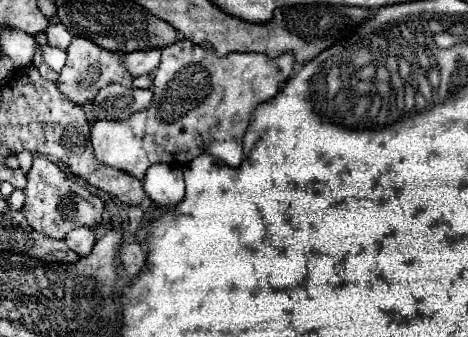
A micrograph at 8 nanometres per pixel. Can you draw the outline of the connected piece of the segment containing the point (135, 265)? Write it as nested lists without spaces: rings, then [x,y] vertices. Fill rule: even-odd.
[[[124,242],[120,246],[120,258],[130,280],[138,276],[138,272],[144,268],[144,262],[146,262],[146,254],[138,242]]]

